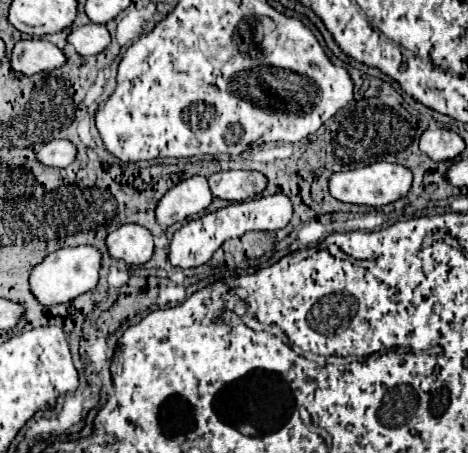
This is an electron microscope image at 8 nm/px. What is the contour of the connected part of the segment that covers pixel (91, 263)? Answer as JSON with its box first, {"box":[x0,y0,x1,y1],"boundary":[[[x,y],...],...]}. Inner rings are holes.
{"box":[30,246,102,306],"boundary":[[[76,246],[76,248],[56,250],[48,254],[46,260],[32,270],[32,276],[30,276],[32,294],[44,306],[70,302],[72,298],[96,288],[100,266],[102,266],[100,262],[102,262],[102,252],[96,246]]]}

